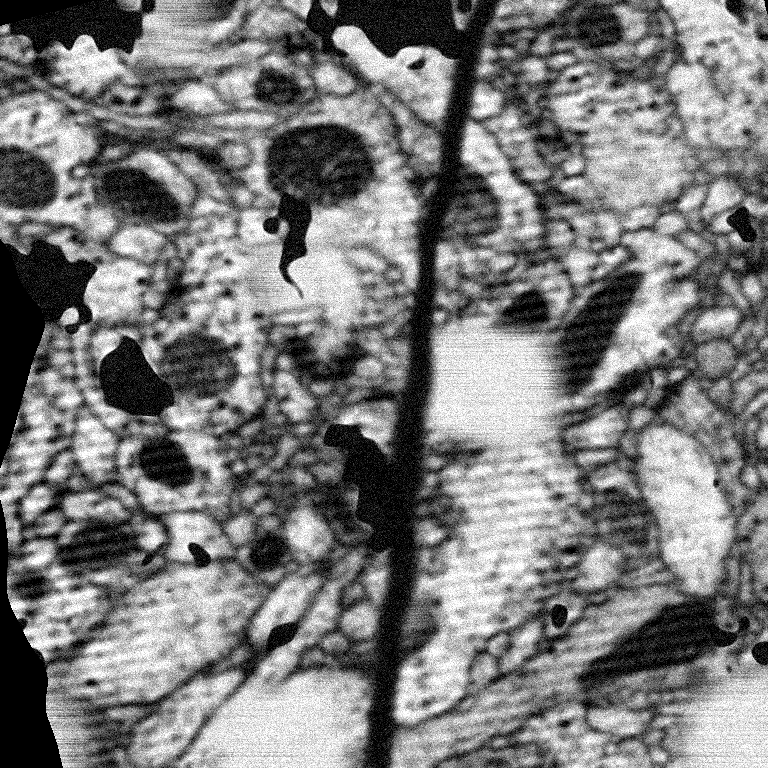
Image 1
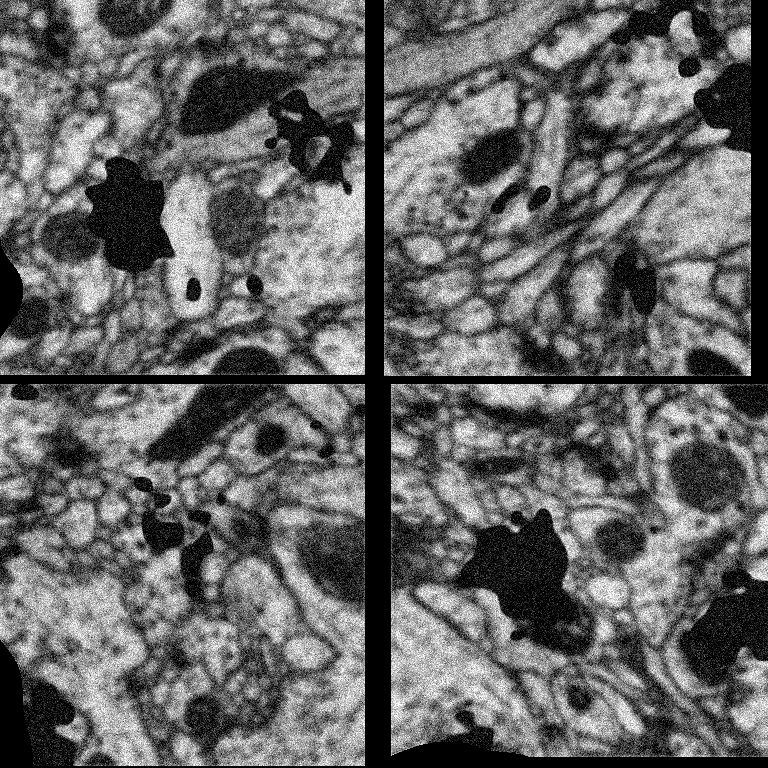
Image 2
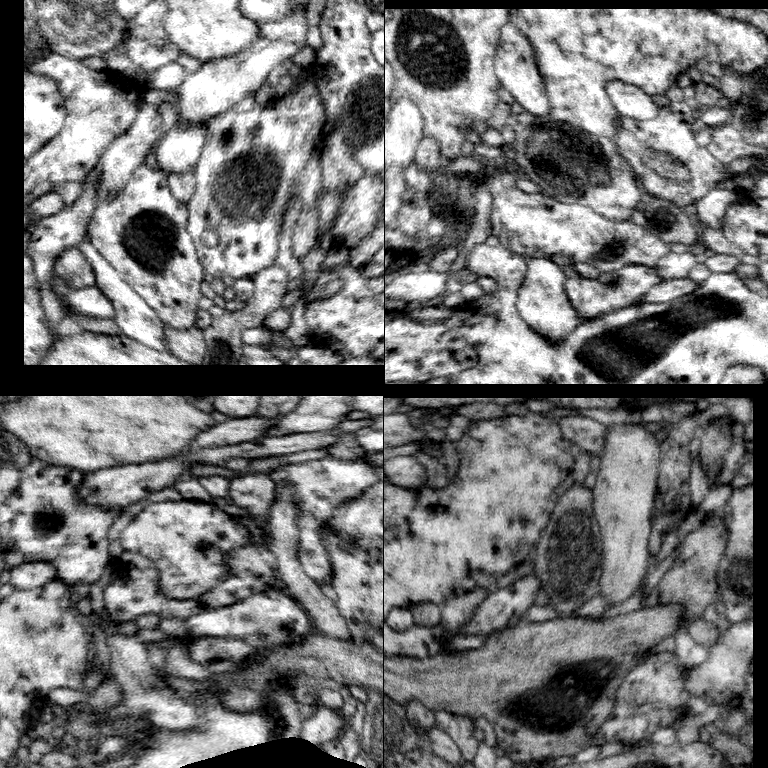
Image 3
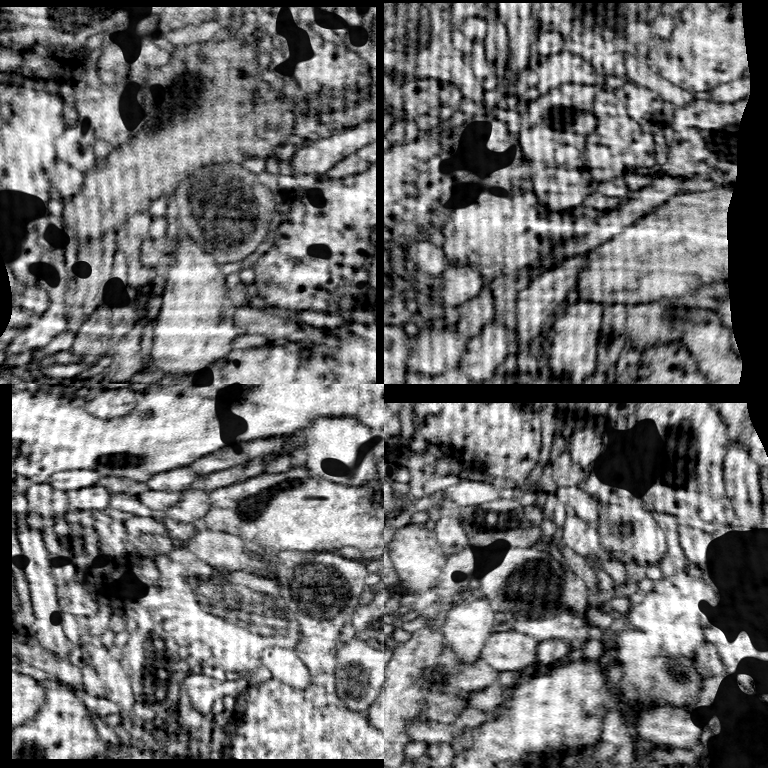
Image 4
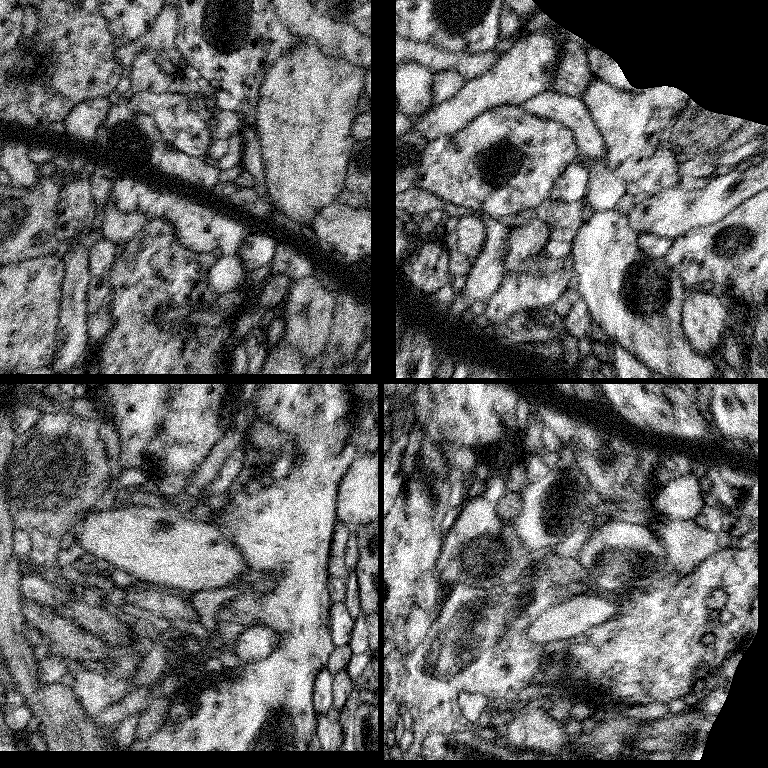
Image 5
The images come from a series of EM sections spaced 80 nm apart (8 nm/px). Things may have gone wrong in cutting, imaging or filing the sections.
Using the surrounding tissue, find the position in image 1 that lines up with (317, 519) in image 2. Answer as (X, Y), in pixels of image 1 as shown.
(479, 232)

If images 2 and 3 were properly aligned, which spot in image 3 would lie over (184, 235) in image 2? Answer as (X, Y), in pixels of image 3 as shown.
(629, 543)

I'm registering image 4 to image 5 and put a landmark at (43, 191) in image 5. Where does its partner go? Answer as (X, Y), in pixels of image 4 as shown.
(441, 53)

